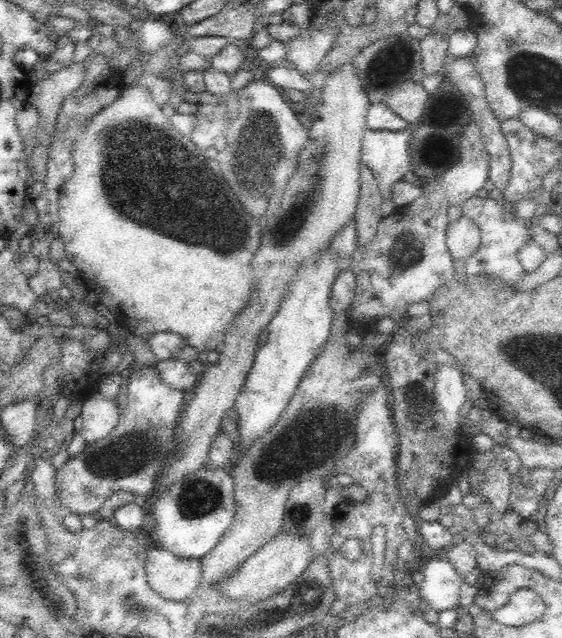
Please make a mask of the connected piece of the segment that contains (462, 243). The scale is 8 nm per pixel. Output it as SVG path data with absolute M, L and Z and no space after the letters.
M462 216L447 227L446 247L456 263L461 267L464 261L474 255L480 245L481 231L477 223Z

